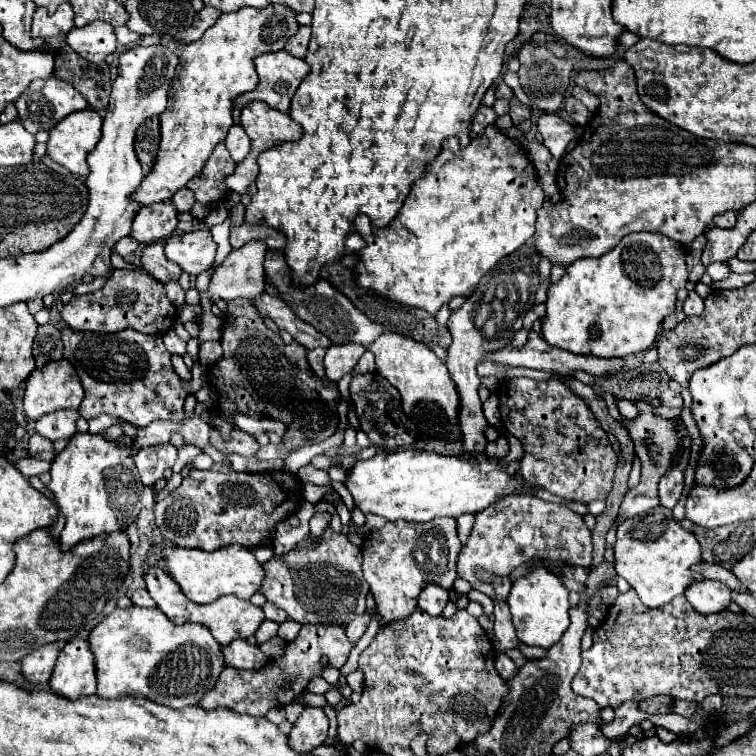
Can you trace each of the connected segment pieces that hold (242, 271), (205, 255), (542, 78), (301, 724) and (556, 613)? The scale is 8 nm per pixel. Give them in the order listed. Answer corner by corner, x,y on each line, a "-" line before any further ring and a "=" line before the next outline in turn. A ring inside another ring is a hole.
248,241
246,245
232,249
224,263
214,271
208,293
210,299
252,299
264,291
264,241
=
198,229
168,237
164,251
166,257
178,263
186,273
200,275
206,269
210,269
216,255
216,243
208,229
=
522,45
518,51
518,77
524,93
532,101
534,107
540,111
558,111
564,103
564,95
570,83
570,73
572,73
572,61
568,59
558,59
548,51
546,47
534,47
534,45
=
306,707
288,735
288,745
298,753
310,753
326,741
328,725
324,709
=
536,567
526,577
520,577
512,583
512,591
508,595
508,605
512,613
512,621
516,627
516,635
522,643
536,645
542,649
550,649
560,641
562,633
568,629
568,589
560,583
556,575
552,575
544,567

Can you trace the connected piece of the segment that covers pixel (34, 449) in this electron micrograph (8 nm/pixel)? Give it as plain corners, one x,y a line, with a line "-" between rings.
34,433
28,441
28,455
36,457
36,459
44,459
44,461
52,461
56,457
52,441
48,441
46,437

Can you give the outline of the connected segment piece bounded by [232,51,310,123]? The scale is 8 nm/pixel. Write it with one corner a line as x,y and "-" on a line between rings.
286,51
260,55
260,57
254,59
254,65
256,65
260,83
256,85
254,91
244,93
242,97
236,97
236,99
234,99
234,109
232,109
234,123
240,123
240,109
242,109
244,105
248,105
250,101
264,101
264,103
268,103
270,107
274,107
274,109
278,109
278,111
282,111
282,113
288,113
288,111
290,111
290,101
292,101
298,85
300,85
300,83
308,77
308,73
310,73
310,67
308,67
306,61
296,59
296,57
288,55

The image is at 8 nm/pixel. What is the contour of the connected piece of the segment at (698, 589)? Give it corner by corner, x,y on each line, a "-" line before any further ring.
704,579
704,581
692,583
690,589
686,589
686,599
702,615
720,613
732,603
732,589
718,581

